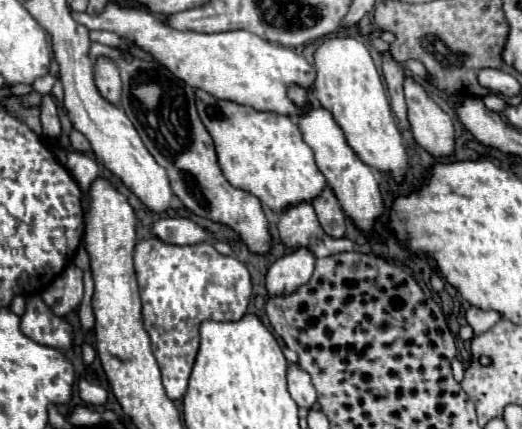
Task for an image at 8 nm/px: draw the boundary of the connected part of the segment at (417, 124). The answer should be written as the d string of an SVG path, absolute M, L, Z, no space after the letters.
M405 77L405 103L407 119L415 141L429 153L441 157L453 153L453 121L441 107L427 95L425 87L413 77Z

